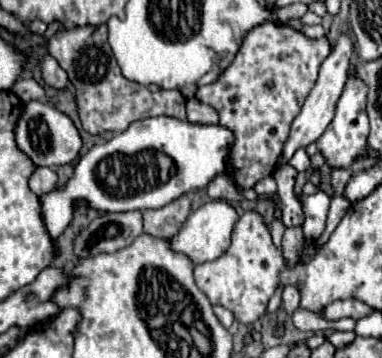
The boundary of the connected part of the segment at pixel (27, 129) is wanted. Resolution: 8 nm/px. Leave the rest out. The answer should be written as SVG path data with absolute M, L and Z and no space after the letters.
M38 100L26 104L26 108L18 120L18 126L16 126L16 142L18 142L18 148L24 154L28 154L36 166L70 164L76 160L80 146L82 146L82 140L80 140L80 134L74 126L74 122L58 108L54 108L46 102L38 102Z

